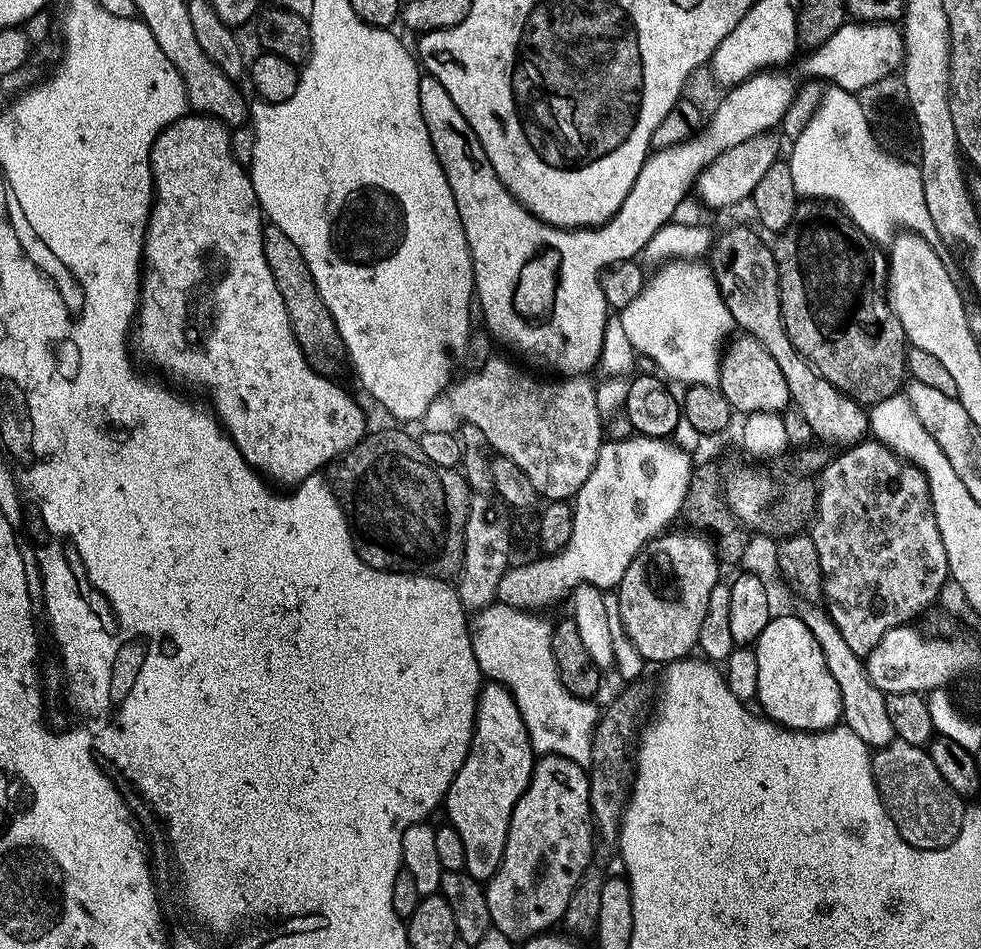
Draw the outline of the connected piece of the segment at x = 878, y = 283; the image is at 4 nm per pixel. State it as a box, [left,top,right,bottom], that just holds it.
[774,212,906,406]

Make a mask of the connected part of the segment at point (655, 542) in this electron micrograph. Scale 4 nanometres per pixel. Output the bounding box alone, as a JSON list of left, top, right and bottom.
[618,530,722,664]

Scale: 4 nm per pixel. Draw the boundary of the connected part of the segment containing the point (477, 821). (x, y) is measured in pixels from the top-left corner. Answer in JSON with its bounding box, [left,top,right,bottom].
[442,683,533,881]

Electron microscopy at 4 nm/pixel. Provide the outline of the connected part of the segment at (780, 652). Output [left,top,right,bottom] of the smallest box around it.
[754,615,842,732]

